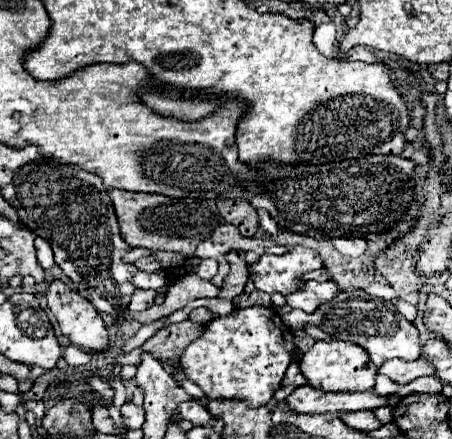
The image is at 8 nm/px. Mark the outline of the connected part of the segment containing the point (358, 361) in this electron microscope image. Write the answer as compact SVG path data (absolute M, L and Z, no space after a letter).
M342 340L316 342L302 356L300 372L312 388L324 392L364 392L364 390L372 390L376 382L376 366L370 362L368 352L364 352L364 348L352 342L342 342Z

